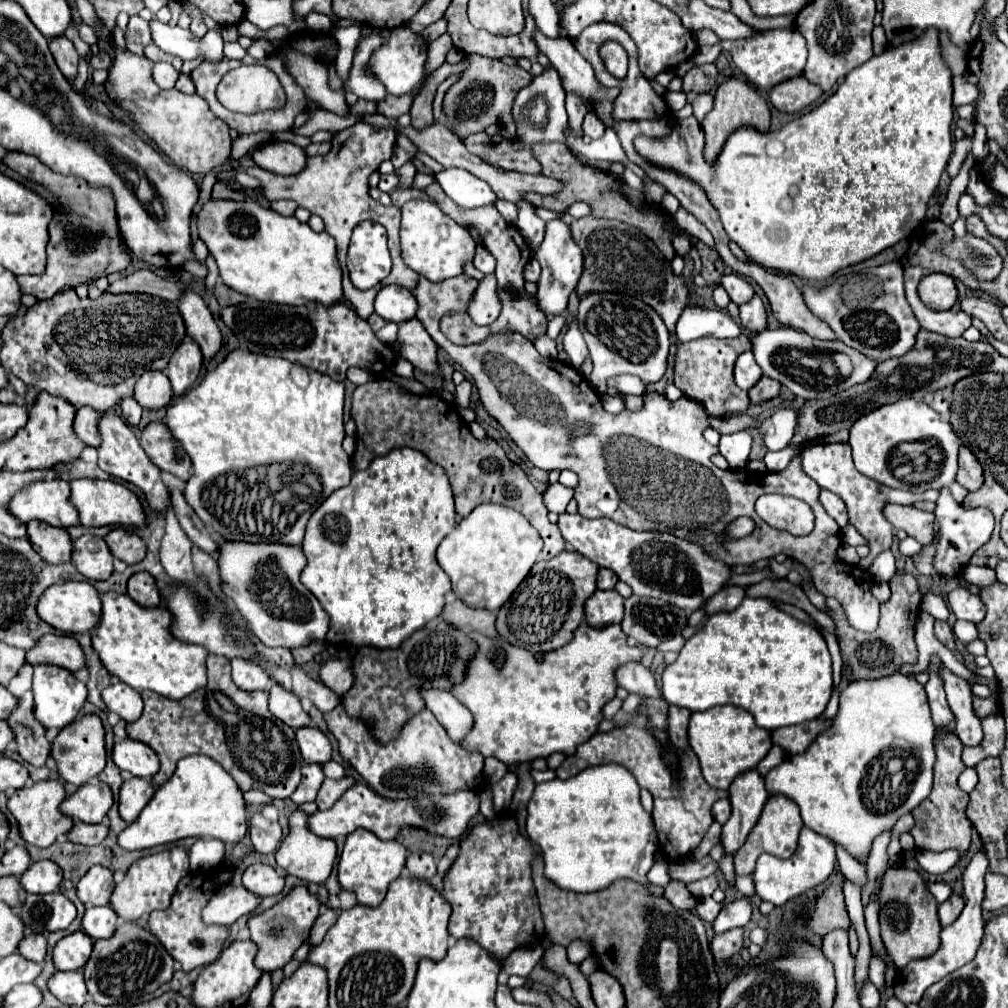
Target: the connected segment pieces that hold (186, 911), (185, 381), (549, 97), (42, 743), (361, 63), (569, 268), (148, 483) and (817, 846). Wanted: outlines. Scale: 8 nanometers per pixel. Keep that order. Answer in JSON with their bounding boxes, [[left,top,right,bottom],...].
[[148,890,228,972],[166,336,204,396],[512,68,568,142],[6,690,50,766],[344,28,386,100],[534,218,582,318],[98,410,170,514],[752,828,836,906]]

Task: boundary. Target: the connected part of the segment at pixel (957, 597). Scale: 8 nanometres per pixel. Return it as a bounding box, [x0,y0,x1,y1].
[948,586,986,624]

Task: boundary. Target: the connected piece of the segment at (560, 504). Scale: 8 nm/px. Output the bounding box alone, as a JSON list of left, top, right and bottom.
[544,482,574,514]

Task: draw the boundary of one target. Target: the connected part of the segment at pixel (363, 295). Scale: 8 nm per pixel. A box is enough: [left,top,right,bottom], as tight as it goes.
[342,272,382,318]

